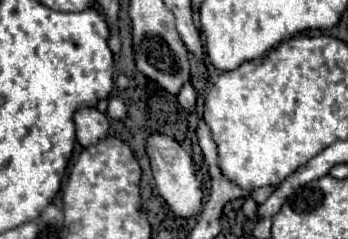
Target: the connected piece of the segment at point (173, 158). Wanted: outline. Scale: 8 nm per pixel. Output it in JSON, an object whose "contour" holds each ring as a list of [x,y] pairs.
{"contour":[[[154,134],[148,138],[148,146],[146,152],[150,156],[150,164],[152,164],[152,174],[158,186],[160,196],[168,202],[168,206],[172,208],[172,212],[180,218],[196,218],[202,210],[202,184],[194,174],[194,162],[190,158],[190,154],[170,136],[162,136],[162,134]]]}

